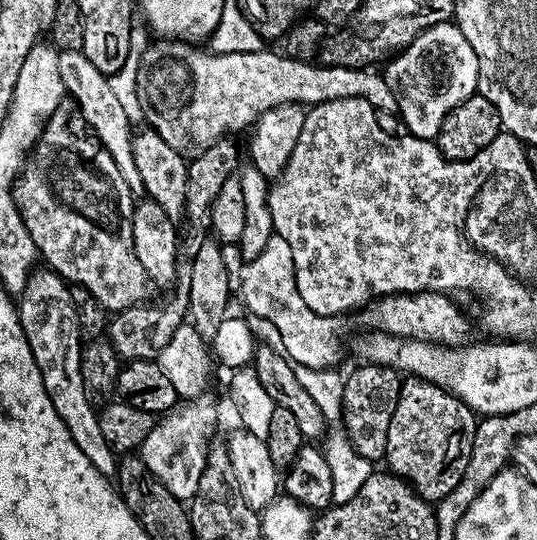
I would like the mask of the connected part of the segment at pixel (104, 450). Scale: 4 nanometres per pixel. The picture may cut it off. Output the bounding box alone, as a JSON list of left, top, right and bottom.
[16,267,116,474]

